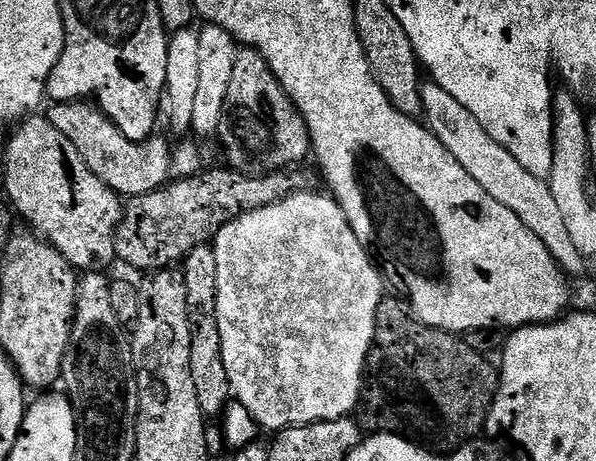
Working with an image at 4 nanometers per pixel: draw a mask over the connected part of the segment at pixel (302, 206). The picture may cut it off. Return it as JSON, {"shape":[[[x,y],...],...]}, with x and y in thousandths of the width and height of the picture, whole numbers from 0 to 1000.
{"shape":[[[497,414],[451,449],[438,449],[391,475],[378,492],[371,492],[357,525],[364,553],[364,709],[371,718],[371,779],[378,787],[378,813],[384,813],[393,868],[408,879],[418,900],[424,900],[430,922],[441,935],[473,935],[487,931],[490,922],[523,922],[534,913],[557,913],[594,898],[609,850],[609,820],[616,796],[609,770],[622,731],[624,672],[629,670],[636,640],[636,610],[631,603],[638,590],[622,551],[599,518],[592,492],[586,492],[562,430],[515,416]]]}

